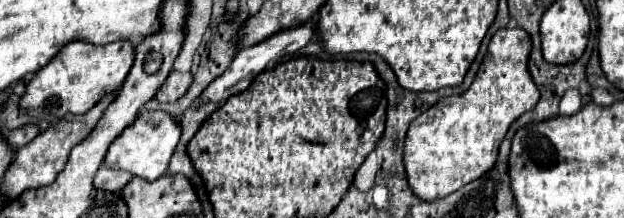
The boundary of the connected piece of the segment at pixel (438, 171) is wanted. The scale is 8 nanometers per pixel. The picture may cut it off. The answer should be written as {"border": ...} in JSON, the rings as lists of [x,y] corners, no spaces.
{"border":[[[499,29],[489,41],[471,87],[461,95],[437,101],[409,125],[405,171],[415,197],[421,201],[443,199],[493,167],[497,145],[501,145],[509,125],[539,101],[539,91],[527,69],[529,49],[531,41],[523,29]]]}

